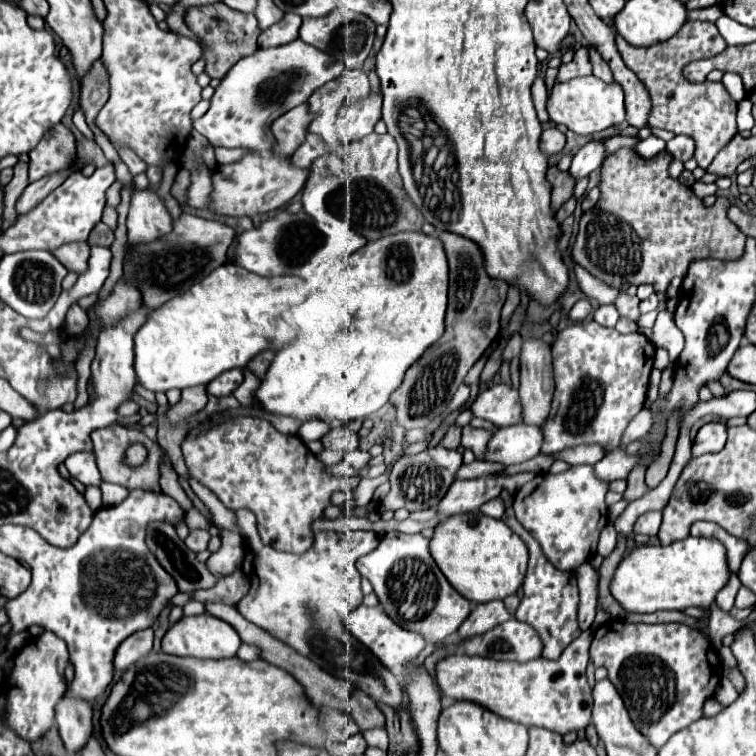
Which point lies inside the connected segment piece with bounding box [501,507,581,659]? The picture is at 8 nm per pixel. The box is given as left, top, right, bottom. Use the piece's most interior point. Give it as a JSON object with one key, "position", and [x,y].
{"position":[550,599]}

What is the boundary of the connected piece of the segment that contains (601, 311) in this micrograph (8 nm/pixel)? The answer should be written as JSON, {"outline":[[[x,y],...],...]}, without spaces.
{"outline":[[[601,305],[595,313],[593,313],[593,319],[599,323],[599,325],[605,325],[605,327],[615,327],[617,319],[619,319],[619,313],[613,305]]]}

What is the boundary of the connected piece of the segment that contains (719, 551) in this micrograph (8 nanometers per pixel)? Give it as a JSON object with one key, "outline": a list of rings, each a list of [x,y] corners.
{"outline":[[[687,537],[681,541],[675,541],[671,545],[641,545],[635,551],[631,551],[617,567],[613,581],[611,581],[611,595],[621,603],[621,607],[627,613],[653,613],[659,609],[669,609],[669,611],[683,611],[687,607],[699,607],[705,611],[703,619],[697,619],[699,625],[707,627],[709,625],[709,613],[711,613],[711,603],[715,595],[729,583],[731,579],[731,569],[727,563],[727,549],[721,541],[717,539],[707,539],[707,537]]]}

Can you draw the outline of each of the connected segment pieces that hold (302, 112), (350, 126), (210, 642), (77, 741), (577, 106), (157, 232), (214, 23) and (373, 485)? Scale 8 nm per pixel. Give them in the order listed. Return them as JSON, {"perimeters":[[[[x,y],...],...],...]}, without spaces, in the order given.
{"perimeters":[[[[307,103],[291,109],[283,117],[279,117],[271,125],[271,133],[275,137],[273,153],[279,157],[291,157],[295,149],[305,141],[307,135],[307,125],[311,123],[313,115],[309,113]]],[[[369,95],[357,103],[347,103],[337,119],[339,143],[349,147],[351,143],[367,137],[375,123],[381,119],[381,95]]],[[[203,613],[195,617],[181,617],[175,625],[171,625],[163,637],[161,647],[169,655],[197,657],[197,659],[229,659],[237,655],[237,649],[241,647],[241,637],[237,637],[237,631],[229,623],[209,613]]],[[[63,697],[61,705],[57,705],[57,727],[69,755],[87,745],[93,731],[91,715],[91,703],[87,701],[69,701],[69,697]]],[[[593,75],[571,79],[565,83],[555,83],[547,101],[547,113],[551,121],[555,121],[557,125],[565,125],[577,135],[593,135],[605,131],[607,127],[625,123],[623,89],[617,83],[603,83]]],[[[135,189],[131,195],[131,209],[127,217],[129,241],[153,241],[171,229],[171,215],[165,201],[155,189]]],[[[211,3],[211,5],[199,5],[189,7],[185,13],[187,27],[201,39],[203,47],[203,61],[205,61],[205,73],[209,77],[223,79],[225,73],[249,53],[257,51],[257,37],[261,33],[259,21],[253,13],[241,13],[233,11],[223,3]]],[[[389,465],[389,467],[387,467],[387,471],[385,471],[381,477],[377,477],[377,479],[363,477],[363,479],[361,479],[361,483],[357,485],[357,489],[353,491],[353,497],[351,497],[351,499],[345,503],[345,511],[347,511],[347,513],[351,513],[351,511],[353,511],[353,507],[367,505],[367,503],[373,499],[373,493],[375,493],[375,489],[377,489],[381,483],[389,481],[391,469],[393,469],[393,465]]]]}

